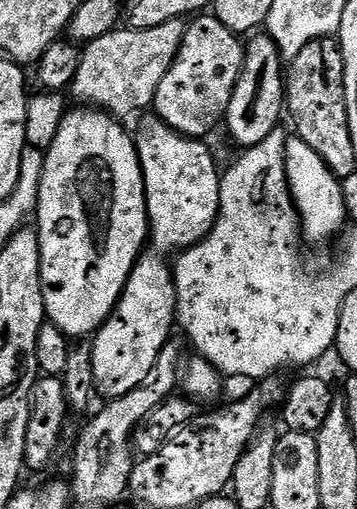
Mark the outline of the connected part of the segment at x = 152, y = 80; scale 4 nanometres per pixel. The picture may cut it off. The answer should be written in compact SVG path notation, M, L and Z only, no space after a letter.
M186 20L161 23L161 27L133 29L116 27L82 46L77 75L71 80L69 93L83 107L94 107L116 119L143 115L155 104L157 87L173 67L177 51L187 34Z

